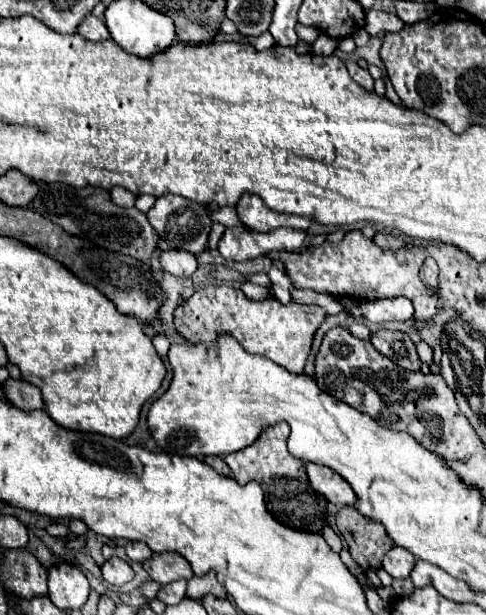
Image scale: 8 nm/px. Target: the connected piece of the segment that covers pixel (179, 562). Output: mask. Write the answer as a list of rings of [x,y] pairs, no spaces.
[[[169,553],[153,555],[149,561],[143,563],[143,567],[151,575],[151,579],[163,587],[173,581],[179,581],[179,579],[185,579],[185,581],[193,579],[191,565],[181,555],[169,555]]]

